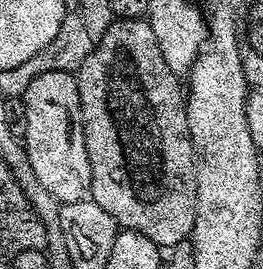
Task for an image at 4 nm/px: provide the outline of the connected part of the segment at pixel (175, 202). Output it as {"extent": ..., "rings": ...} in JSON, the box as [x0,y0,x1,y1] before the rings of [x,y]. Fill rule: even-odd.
{"extent":[76,19,197,250],"rings":[[[114,19],[107,34],[99,38],[95,50],[76,69],[81,103],[81,121],[91,158],[89,196],[122,229],[138,232],[162,250],[172,250],[192,237],[197,209],[197,162],[185,109],[186,93],[178,73],[167,66],[163,50],[151,30],[148,19]]]}

